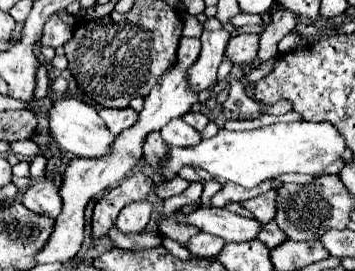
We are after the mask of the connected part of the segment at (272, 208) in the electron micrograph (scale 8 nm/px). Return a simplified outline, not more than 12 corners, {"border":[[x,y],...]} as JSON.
{"border":[[277,191],[249,199],[249,209],[261,223],[273,221]]}

